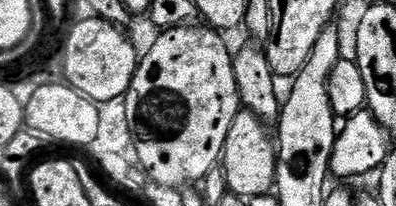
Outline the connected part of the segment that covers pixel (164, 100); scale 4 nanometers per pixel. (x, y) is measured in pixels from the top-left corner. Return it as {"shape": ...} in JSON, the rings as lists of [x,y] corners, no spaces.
{"shape":[[[188,24],[186,26],[178,26],[172,30],[162,31],[158,35],[159,39],[148,48],[139,59],[139,67],[135,69],[133,80],[129,84],[126,95],[123,98],[125,104],[125,112],[129,116],[129,128],[135,137],[135,154],[139,158],[139,166],[147,169],[147,174],[151,177],[150,181],[156,186],[173,186],[176,188],[191,188],[194,184],[202,183],[203,178],[215,166],[220,165],[223,149],[225,148],[225,140],[229,136],[229,128],[233,128],[233,120],[239,114],[241,103],[239,93],[237,92],[237,80],[233,76],[233,57],[232,47],[227,47],[227,42],[222,33],[218,30],[212,30],[206,24]]]}

